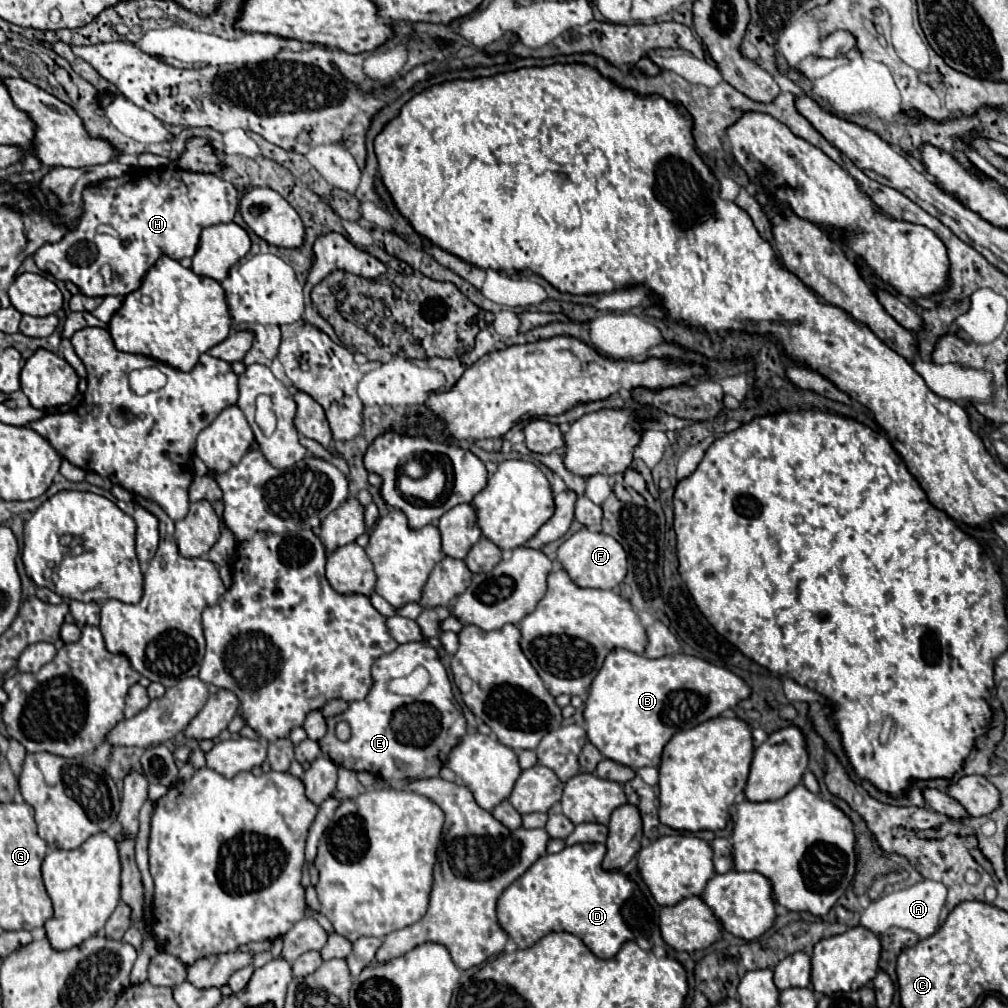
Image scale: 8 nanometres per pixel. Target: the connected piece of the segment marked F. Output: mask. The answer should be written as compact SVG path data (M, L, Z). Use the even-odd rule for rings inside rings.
M587 528L575 532L557 550L557 560L563 564L567 574L577 586L583 588L617 588L627 576L627 554L623 546L607 534L591 532Z

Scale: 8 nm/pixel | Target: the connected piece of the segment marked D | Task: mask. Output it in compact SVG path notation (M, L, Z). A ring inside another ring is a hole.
M573 844L557 854L543 854L519 880L515 880L497 902L497 916L503 930L519 948L529 948L549 932L571 932L579 936L597 958L613 958L627 940L651 936L659 928L661 906L619 870L603 870L605 844Z

